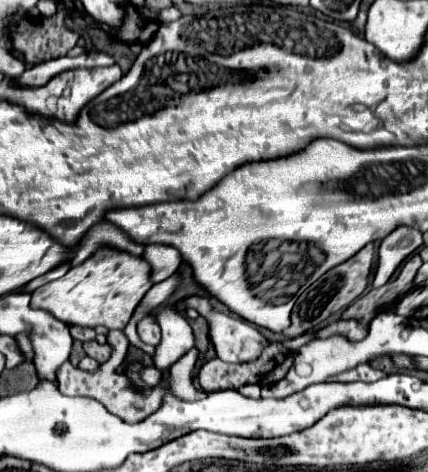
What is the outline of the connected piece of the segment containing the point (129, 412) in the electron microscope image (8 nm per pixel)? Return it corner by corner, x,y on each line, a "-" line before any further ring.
69,359
57,369
57,387
67,397
91,397
91,399
99,401
107,411
111,411
113,415
119,415
119,419
123,419
125,423
139,423
139,421
147,419
153,411
159,409
161,397
163,397
161,385
153,387
151,391
141,393
131,387
129,379
123,373
107,371
103,367
99,367
95,373
87,373
87,371
73,367

